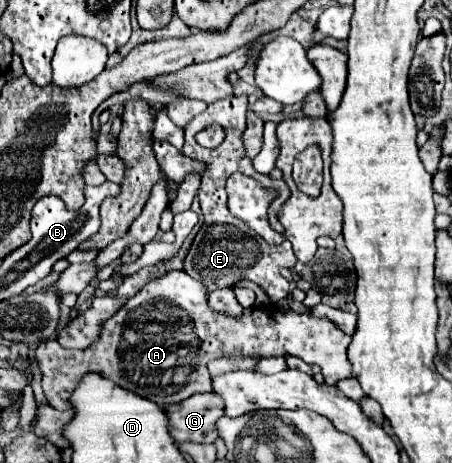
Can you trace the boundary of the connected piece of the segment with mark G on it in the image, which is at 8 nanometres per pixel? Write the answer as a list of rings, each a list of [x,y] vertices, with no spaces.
[[[195,394],[181,404],[163,406],[171,420],[171,436],[177,444],[211,444],[217,440],[215,422],[223,416],[223,402],[217,394]]]

